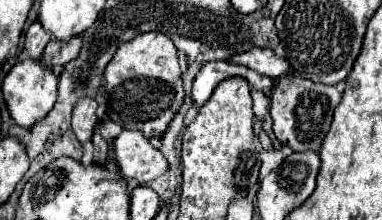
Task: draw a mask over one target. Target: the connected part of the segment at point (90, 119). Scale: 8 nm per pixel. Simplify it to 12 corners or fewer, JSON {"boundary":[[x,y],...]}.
{"boundary":[[81,99],[73,109],[73,131],[81,143],[91,141],[97,101]]}

